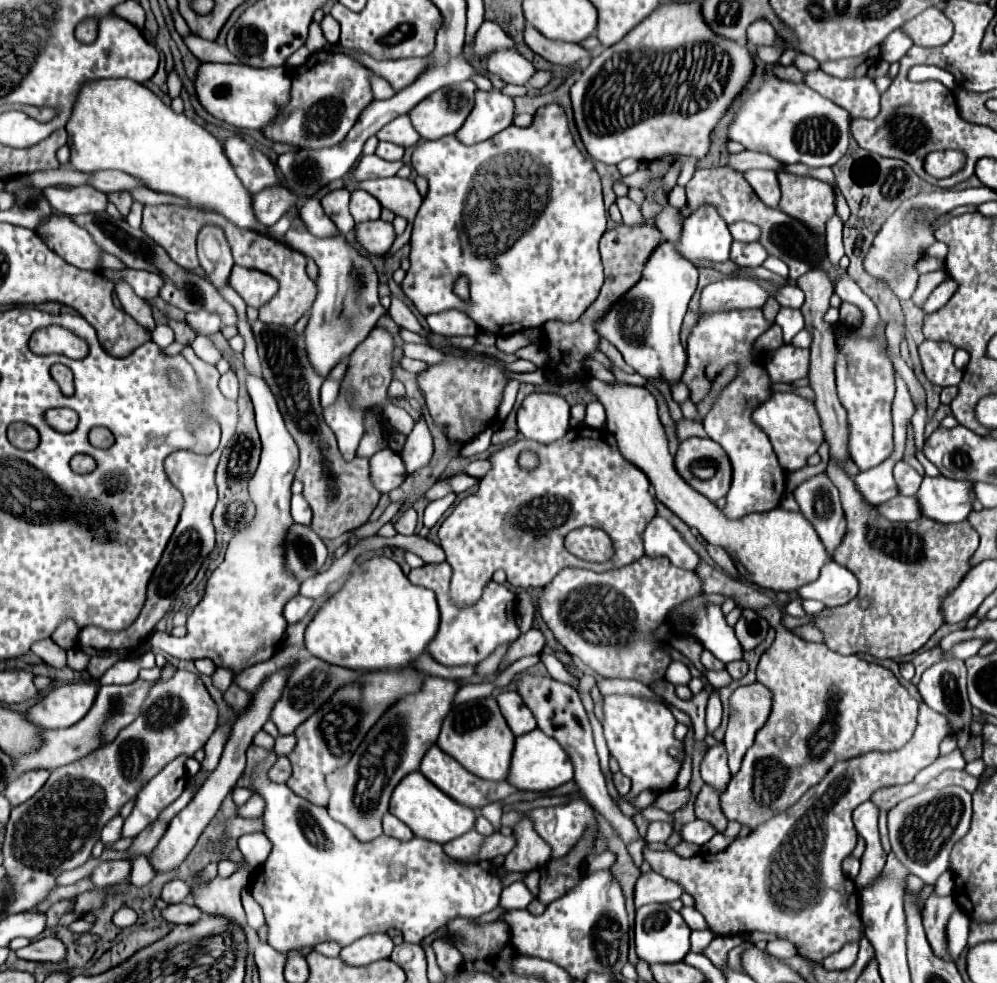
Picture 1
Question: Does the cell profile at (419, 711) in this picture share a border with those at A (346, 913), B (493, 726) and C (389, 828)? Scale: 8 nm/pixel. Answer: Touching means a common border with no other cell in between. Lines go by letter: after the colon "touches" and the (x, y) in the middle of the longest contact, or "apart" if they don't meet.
A: touches (349, 829)
B: touches (441, 724)
C: touches (381, 822)

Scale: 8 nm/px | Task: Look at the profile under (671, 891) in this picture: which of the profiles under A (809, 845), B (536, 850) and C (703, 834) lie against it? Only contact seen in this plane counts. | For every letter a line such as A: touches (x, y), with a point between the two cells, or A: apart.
A: touches (670, 879)
B: apart
C: apart

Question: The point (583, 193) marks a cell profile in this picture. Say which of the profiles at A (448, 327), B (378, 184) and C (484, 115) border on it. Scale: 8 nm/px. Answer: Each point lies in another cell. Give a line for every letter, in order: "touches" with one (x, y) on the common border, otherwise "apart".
A: touches (458, 311)
B: touches (418, 209)
C: touches (481, 141)

